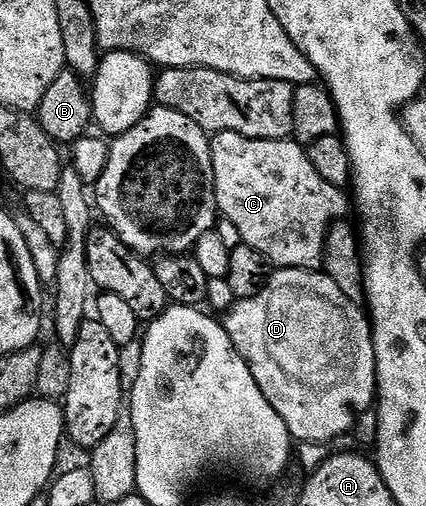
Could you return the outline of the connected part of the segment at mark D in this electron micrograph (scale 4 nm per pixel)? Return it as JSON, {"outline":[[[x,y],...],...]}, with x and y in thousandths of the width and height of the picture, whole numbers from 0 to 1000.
{"outline":[[[662,530],[629,547],[629,563],[596,589],[554,593],[523,626],[526,650],[559,700],[587,723],[596,755],[653,810],[688,872],[761,877],[808,862],[854,812],[885,796],[883,700],[873,636],[847,603],[822,597],[756,534]]]}

